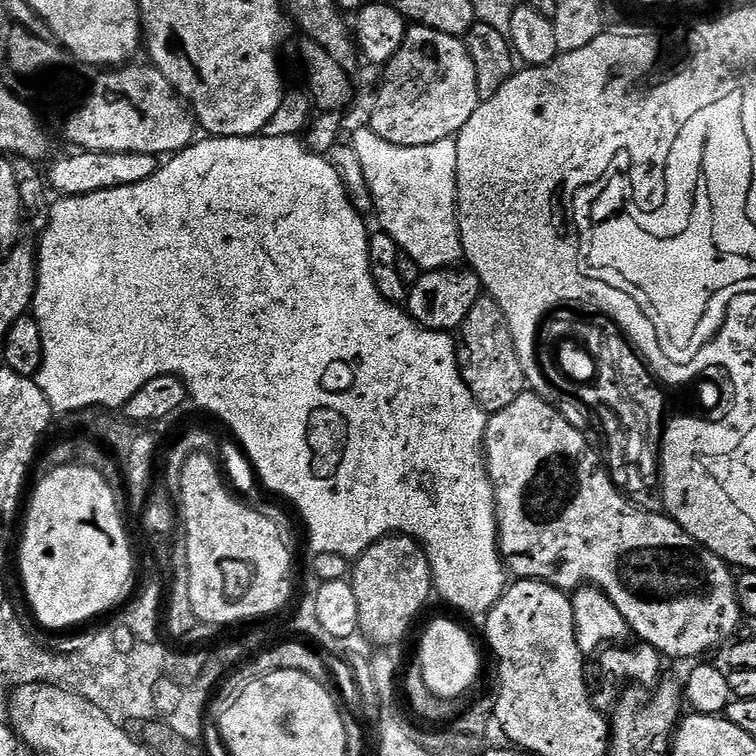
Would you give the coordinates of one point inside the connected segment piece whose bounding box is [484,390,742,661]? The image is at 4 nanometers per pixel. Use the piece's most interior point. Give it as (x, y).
(558, 522)

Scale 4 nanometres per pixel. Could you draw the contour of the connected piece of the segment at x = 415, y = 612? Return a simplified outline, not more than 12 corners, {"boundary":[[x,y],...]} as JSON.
{"boundary":[[410,536],[377,540],[350,572],[360,632],[396,644],[434,596]]}

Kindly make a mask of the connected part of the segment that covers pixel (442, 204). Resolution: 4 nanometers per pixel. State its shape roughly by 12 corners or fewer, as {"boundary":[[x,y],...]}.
{"boundary":[[353,134],[379,227],[420,270],[464,260],[455,139]]}

